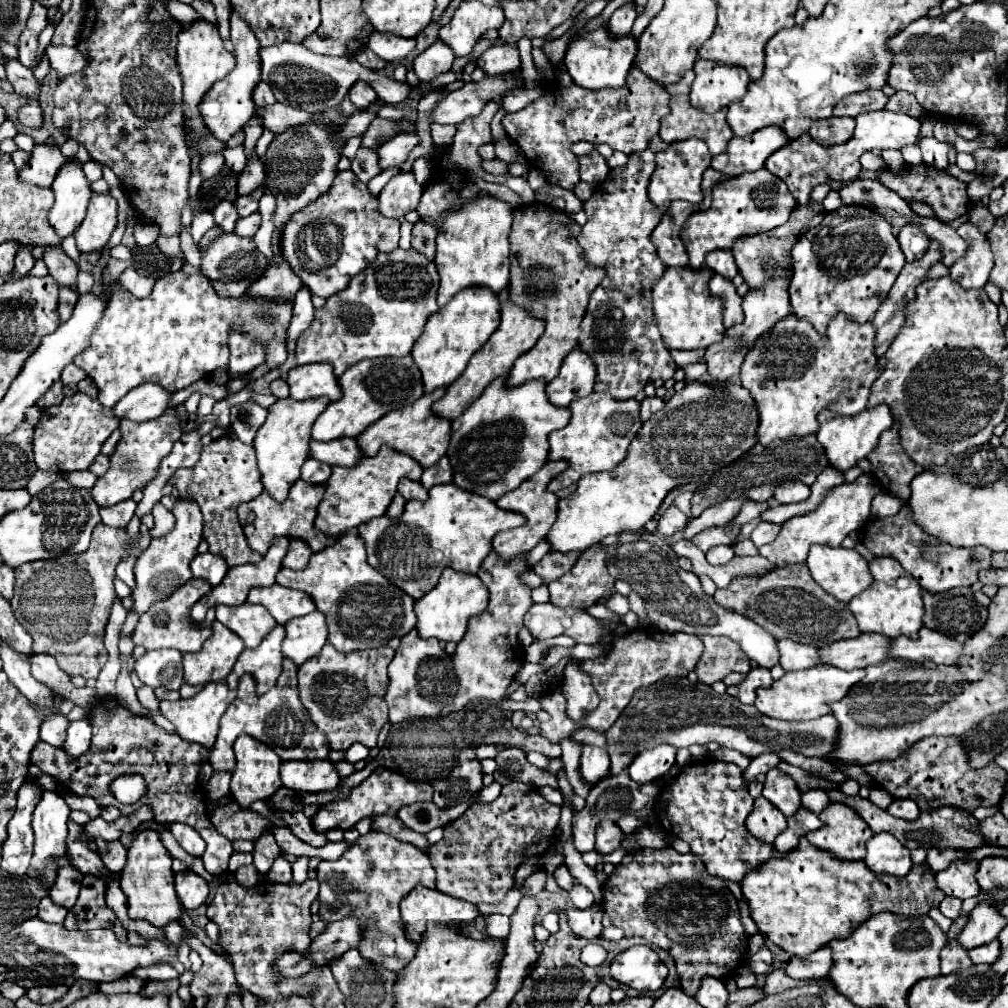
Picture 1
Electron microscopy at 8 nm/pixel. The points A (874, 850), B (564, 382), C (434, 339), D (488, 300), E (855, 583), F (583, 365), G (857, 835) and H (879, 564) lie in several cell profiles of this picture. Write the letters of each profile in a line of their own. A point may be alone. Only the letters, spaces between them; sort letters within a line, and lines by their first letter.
A
B F
C D
E
G
H

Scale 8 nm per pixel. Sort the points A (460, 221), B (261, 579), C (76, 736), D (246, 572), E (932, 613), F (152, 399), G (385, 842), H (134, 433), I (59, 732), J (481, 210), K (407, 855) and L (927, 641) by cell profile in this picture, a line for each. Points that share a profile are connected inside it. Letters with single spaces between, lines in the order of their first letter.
A J
B D
C
E
F
G K
H
I
L

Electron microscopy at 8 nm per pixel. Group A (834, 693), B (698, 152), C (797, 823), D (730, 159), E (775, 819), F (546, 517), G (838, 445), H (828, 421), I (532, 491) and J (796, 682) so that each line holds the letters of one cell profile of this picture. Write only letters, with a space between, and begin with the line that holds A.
A J
B
C
D
E
F I
G H

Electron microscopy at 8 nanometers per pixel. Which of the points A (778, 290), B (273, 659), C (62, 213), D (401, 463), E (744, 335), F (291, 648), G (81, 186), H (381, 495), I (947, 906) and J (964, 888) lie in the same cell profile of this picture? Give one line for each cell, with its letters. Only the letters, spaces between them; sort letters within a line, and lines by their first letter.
A E
B
C G
D H
F
I
J

